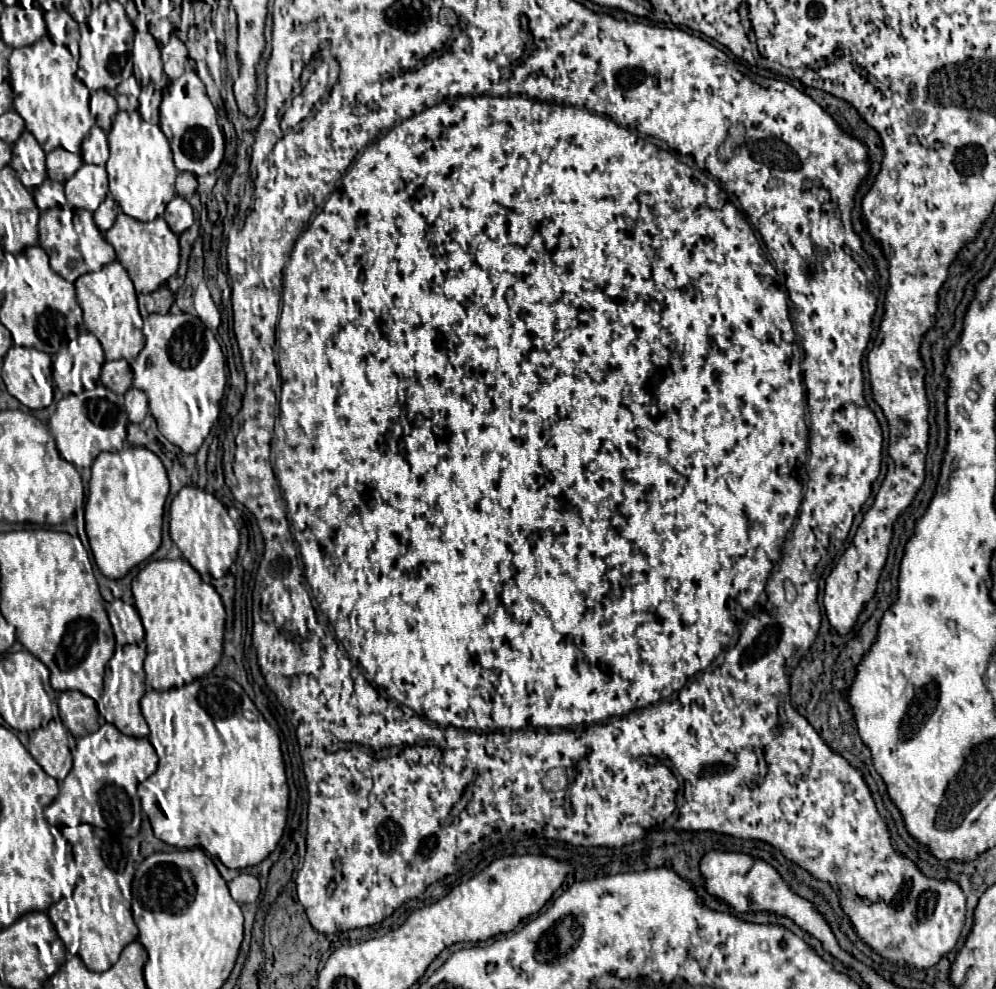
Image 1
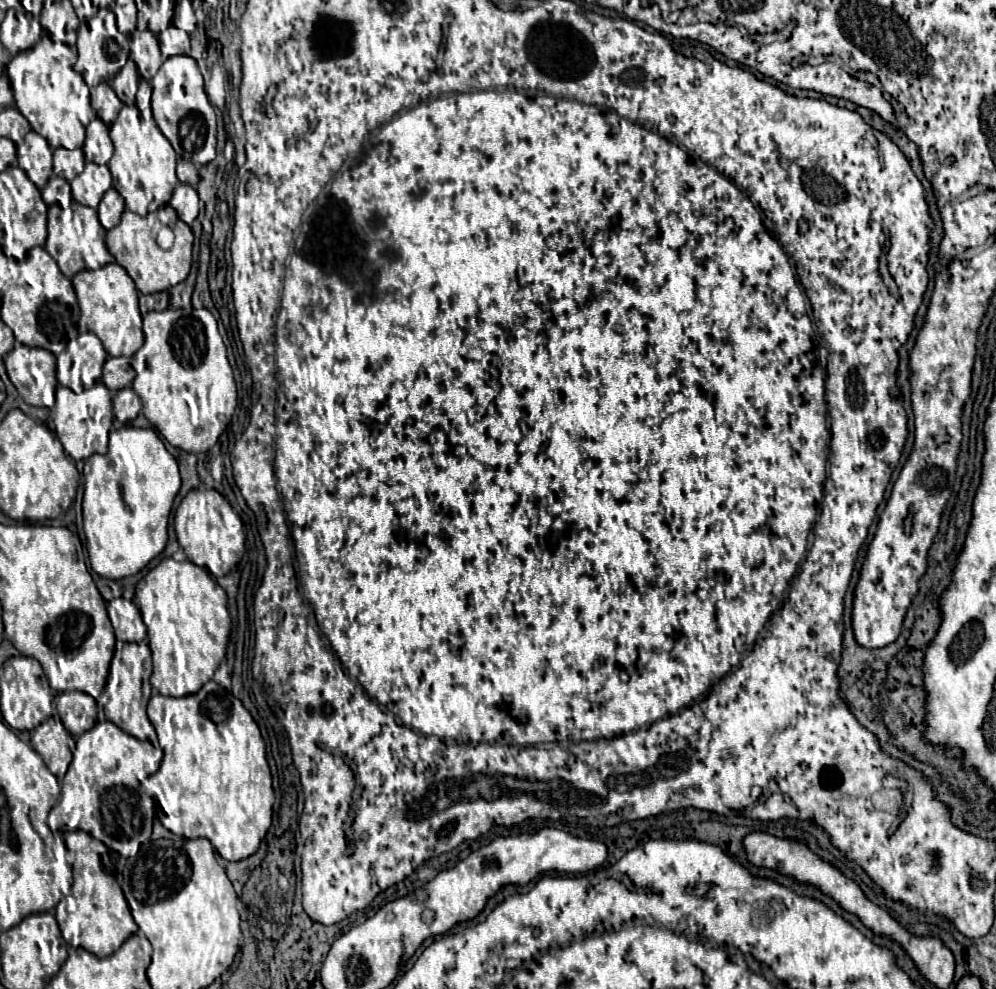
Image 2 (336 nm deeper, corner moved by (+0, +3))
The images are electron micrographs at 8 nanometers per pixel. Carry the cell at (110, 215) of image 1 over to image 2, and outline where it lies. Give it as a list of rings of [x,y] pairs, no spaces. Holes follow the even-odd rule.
[[[115,189],[107,191],[107,195],[103,195],[103,199],[101,199],[99,207],[97,207],[99,221],[101,221],[101,225],[103,225],[105,229],[115,227],[115,225],[119,223],[121,215],[123,215],[123,211],[125,211],[123,197],[121,197]]]

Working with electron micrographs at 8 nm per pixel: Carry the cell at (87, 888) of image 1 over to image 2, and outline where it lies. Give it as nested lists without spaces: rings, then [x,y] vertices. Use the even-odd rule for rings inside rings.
[[[93,849],[85,853],[79,851],[71,867],[73,867],[73,879],[77,881],[71,885],[71,893],[77,899],[77,905],[69,897],[59,901],[55,909],[55,917],[59,923],[61,935],[73,947],[83,947],[85,951],[97,957],[109,957],[123,945],[125,939],[137,933],[137,923],[131,917],[131,909],[123,897],[123,891],[117,879],[103,871],[97,851]]]

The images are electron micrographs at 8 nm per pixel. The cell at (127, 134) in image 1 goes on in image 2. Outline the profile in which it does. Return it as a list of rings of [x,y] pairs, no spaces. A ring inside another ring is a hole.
[[[135,99],[135,105],[125,105],[119,111],[119,117],[109,127],[109,133],[111,133],[111,141],[115,145],[115,153],[113,153],[113,157],[109,161],[109,171],[113,175],[113,187],[125,199],[125,209],[133,211],[137,215],[147,215],[147,213],[157,210],[161,205],[167,205],[171,195],[173,195],[173,189],[179,183],[176,175],[177,155],[175,155],[171,143],[159,131],[155,120],[153,118],[145,120],[141,117]]]

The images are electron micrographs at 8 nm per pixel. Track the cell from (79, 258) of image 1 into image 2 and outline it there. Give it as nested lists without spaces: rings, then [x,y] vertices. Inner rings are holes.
[[[72,197],[66,207],[60,204],[49,206],[47,229],[49,229],[49,235],[47,235],[44,248],[57,261],[63,275],[67,275],[69,279],[83,269],[99,269],[115,261],[115,257],[107,251],[105,229],[97,219],[97,211],[81,203],[75,203]]]

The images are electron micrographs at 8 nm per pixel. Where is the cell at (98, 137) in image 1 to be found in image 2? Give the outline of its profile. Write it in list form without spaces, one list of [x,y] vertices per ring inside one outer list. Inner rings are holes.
[[[93,119],[87,125],[87,137],[83,143],[85,161],[105,165],[113,155],[113,143],[109,139],[109,127],[101,119]]]

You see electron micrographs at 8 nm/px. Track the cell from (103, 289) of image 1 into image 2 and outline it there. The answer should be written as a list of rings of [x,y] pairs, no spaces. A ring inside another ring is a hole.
[[[109,263],[97,270],[85,269],[73,277],[73,287],[79,299],[79,332],[93,331],[105,351],[113,357],[127,355],[131,357],[143,345],[143,321],[139,310],[139,292],[131,277],[119,263]]]

